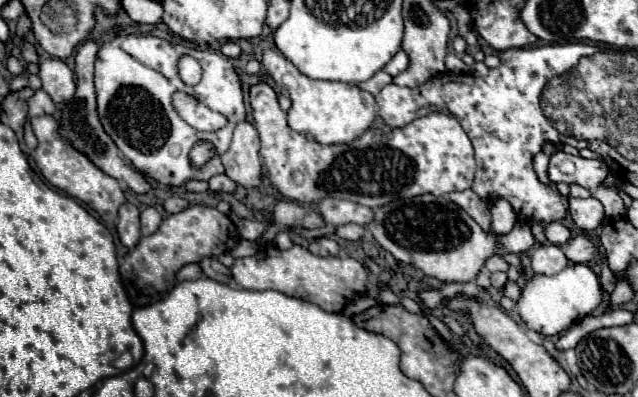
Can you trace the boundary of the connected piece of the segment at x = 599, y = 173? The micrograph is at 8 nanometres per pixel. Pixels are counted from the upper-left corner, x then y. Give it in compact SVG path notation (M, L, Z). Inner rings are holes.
M555 152L547 168L549 182L579 184L587 190L595 190L609 176L603 160L585 160L581 156L571 156L565 152Z

